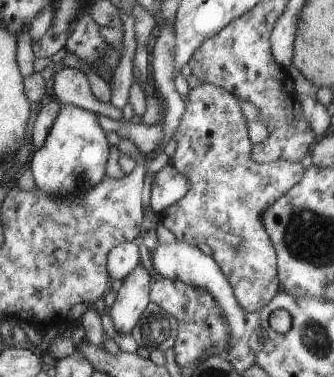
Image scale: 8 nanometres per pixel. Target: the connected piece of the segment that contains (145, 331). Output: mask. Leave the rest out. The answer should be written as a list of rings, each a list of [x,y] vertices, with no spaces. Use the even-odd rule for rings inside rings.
[[[151,301],[130,333],[139,348],[165,352],[175,343],[177,323]]]

